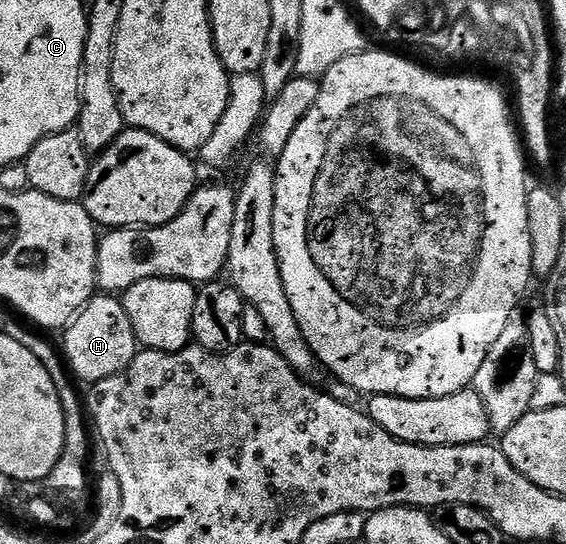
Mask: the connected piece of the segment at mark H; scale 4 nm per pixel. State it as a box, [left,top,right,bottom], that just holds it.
[63,293,138,385]

